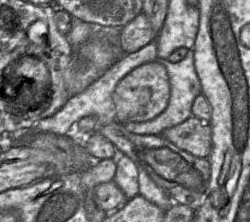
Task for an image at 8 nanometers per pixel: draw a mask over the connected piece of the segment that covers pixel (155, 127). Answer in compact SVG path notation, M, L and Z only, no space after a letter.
M194 49L188 50L186 56L179 62L173 63L167 58L157 58L165 66L170 82L170 98L167 107L156 117L143 122L124 123L126 128L140 135L161 135L164 130L180 124L192 116L192 104L197 95L202 92L201 82L194 64Z

